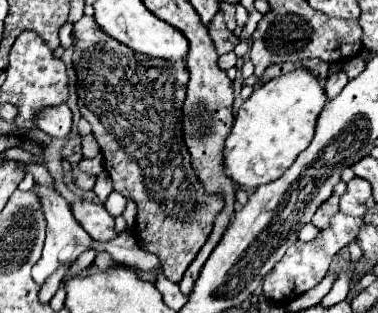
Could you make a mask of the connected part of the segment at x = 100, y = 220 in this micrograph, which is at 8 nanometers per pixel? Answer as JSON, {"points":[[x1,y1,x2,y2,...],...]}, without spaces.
{"points":[[75,200,71,204,73,210,73,218,77,218,77,222,83,226,83,230,99,242,107,242,111,238,115,238,115,230,113,230,113,218,109,216,109,212,105,210,103,204,93,204,87,200]]}

